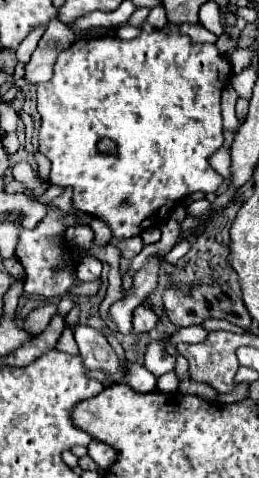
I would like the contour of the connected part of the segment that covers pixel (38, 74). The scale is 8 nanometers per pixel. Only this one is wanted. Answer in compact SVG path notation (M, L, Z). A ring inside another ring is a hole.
M56 17L50 19L46 33L42 35L36 51L32 53L30 63L24 67L24 79L28 85L44 83L52 77L52 67L60 51L68 49L74 43L76 35L68 29L68 25L62 25Z

